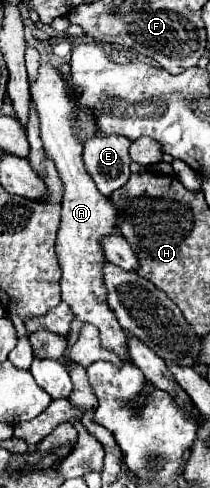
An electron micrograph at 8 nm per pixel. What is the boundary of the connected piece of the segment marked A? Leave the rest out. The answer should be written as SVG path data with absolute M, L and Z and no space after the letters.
M47 56L41 58L41 64L39 64L39 78L37 78L35 84L31 84L31 98L33 98L33 102L35 102L35 106L37 106L37 112L39 112L39 118L41 118L41 140L43 140L45 152L47 152L47 156L55 162L55 166L57 166L57 170L59 170L59 178L61 178L63 184L65 184L65 194L63 194L63 202L61 202L61 226L59 226L59 232L57 232L57 256L59 256L59 266L61 266L61 270L63 270L63 276L61 276L61 298L63 298L65 304L69 304L69 308L71 308L71 312L73 312L73 324L71 324L71 330L69 330L69 336L67 336L67 346L77 342L77 336L79 336L79 332L81 332L81 324L93 324L93 326L97 326L99 332L101 332L101 344L105 344L105 348L113 348L113 352L117 352L117 356L121 356L123 362L129 362L129 360L125 360L123 328L117 324L117 318L113 316L113 310L107 306L107 292L105 292L105 282L103 282L103 266L105 266L107 260L105 260L105 254L103 254L103 248L101 248L101 238L105 238L105 236L109 236L109 234L113 234L113 232L117 230L117 214L119 214L119 212L117 212L117 208L113 206L113 202L111 202L107 196L103 196L101 192L97 192L97 186L93 184L93 178L89 176L89 172L85 172L85 166L83 166L83 160L81 160L83 146L75 140L73 130L71 130L71 116L73 116L73 110L71 110L71 100L67 98L65 80L63 80L61 74L57 72L57 68L53 68L53 66L47 62Z

